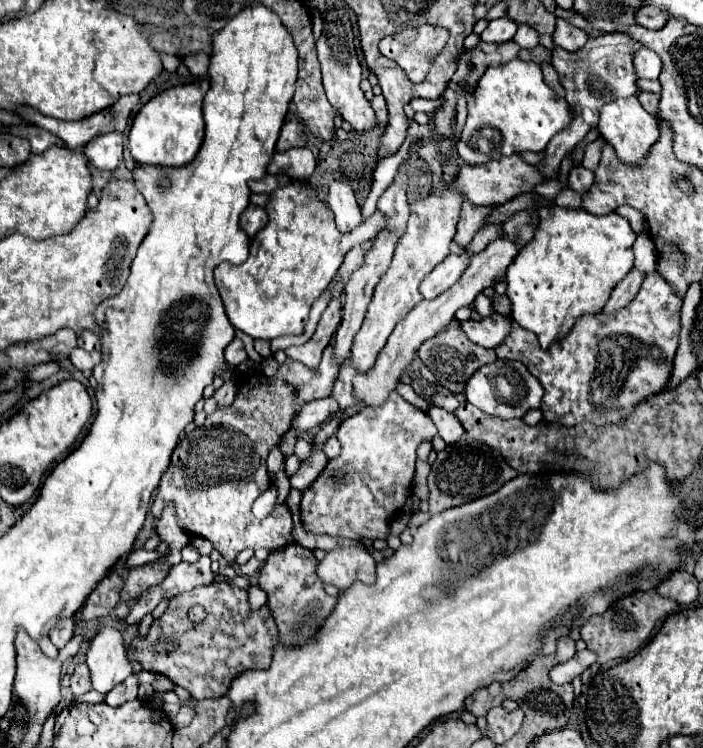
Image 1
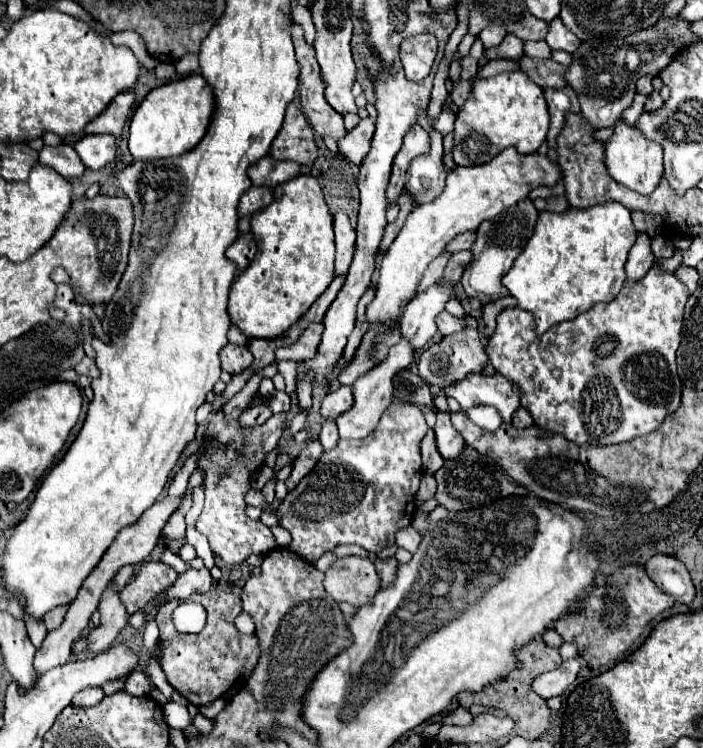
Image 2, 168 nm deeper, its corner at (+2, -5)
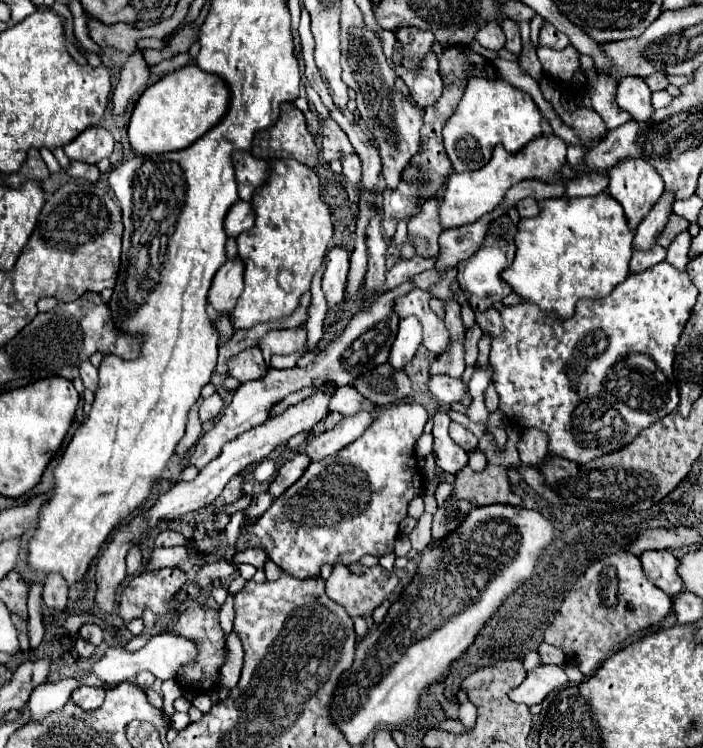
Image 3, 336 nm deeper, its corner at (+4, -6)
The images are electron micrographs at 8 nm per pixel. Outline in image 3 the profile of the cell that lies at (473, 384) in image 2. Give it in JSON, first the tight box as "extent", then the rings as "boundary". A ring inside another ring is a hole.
{"extent":[429,376,469,404],"boundary":[[[431,376],[429,390],[437,396],[439,402],[445,404],[461,402],[463,396],[467,396],[469,392],[469,388],[463,384],[461,378],[451,378],[451,376]]]}

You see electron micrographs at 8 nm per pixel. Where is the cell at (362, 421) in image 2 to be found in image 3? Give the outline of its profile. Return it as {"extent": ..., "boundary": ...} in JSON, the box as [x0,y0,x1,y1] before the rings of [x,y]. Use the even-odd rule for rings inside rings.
{"extent":[303,410,373,460],"boundary":[[[361,410],[355,416],[343,418],[333,430],[327,430],[319,436],[315,436],[305,448],[303,452],[311,458],[311,460],[321,460],[325,456],[337,454],[339,450],[343,450],[345,446],[349,446],[351,442],[355,442],[373,422],[373,412]]]}

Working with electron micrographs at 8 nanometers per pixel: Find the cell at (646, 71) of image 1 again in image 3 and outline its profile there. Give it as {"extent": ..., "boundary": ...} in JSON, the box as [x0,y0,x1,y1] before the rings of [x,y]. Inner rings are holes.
{"extent":[617,76,653,120],"boundary":[[[629,76],[619,82],[617,104],[621,110],[627,110],[633,120],[649,120],[653,114],[651,108],[651,90],[643,78]]]}

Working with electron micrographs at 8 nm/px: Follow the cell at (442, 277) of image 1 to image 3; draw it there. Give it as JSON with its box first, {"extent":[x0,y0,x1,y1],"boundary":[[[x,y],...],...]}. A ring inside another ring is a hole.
{"extent":[389,318,423,368],"boundary":[[[403,318],[399,322],[399,332],[397,332],[397,338],[393,342],[393,348],[391,348],[391,356],[389,356],[389,364],[393,368],[403,368],[405,364],[409,364],[419,348],[423,340],[423,326],[419,322],[419,318]]]}

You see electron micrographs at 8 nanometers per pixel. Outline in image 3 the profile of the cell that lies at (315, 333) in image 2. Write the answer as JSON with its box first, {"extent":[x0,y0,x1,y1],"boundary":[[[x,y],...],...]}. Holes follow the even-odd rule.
{"extent":[259,326,307,360],"boundary":[[[303,326],[289,330],[271,330],[261,340],[259,348],[263,350],[265,360],[273,354],[295,354],[307,344],[307,330]]]}

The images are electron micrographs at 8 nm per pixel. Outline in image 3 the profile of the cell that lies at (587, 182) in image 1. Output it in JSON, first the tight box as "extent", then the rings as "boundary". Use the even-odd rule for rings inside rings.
{"extent":[517,198,539,218],"boundary":[[[525,198],[517,204],[517,210],[521,214],[521,218],[531,218],[531,216],[537,216],[539,214],[539,202],[533,200],[533,198]]]}

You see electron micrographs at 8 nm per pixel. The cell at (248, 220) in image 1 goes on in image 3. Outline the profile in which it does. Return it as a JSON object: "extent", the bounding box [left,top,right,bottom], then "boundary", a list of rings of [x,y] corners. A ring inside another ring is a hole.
{"extent":[209,256,245,312],"boundary":[[[239,256],[229,258],[221,266],[221,270],[217,270],[209,290],[209,304],[215,310],[229,312],[235,306],[243,290],[243,274],[245,274],[245,264],[241,262]]]}

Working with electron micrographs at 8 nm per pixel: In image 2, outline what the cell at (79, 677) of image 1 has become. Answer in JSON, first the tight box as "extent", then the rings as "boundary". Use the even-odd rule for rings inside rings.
{"extent":[73,687,105,707],"boundary":[[[87,687],[87,689],[79,691],[73,697],[73,705],[77,705],[77,707],[91,707],[91,705],[97,705],[103,697],[105,697],[103,689],[99,689],[99,687]]]}

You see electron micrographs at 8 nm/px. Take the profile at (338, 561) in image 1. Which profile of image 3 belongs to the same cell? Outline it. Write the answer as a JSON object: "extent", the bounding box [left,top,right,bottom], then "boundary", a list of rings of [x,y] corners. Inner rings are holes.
{"extent":[327,562,397,616],"boundary":[[[355,562],[353,566],[333,568],[333,574],[327,580],[327,596],[337,604],[341,604],[349,612],[349,616],[367,616],[393,592],[395,586],[397,586],[397,576],[393,572],[383,570],[381,566],[367,568]]]}

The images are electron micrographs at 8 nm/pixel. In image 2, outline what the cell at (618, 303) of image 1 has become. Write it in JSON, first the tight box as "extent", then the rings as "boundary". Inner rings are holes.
{"extent":[625,233,655,281],"boundary":[[[639,233],[637,237],[637,243],[633,245],[631,253],[629,253],[629,261],[625,265],[627,269],[627,281],[637,281],[641,279],[647,269],[653,265],[655,261],[655,255],[651,251],[651,239],[647,233]]]}

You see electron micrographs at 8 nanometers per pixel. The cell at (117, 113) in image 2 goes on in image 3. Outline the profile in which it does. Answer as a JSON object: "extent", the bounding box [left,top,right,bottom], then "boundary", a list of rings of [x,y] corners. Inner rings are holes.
{"extent":[111,50,149,116],"boundary":[[[137,50],[121,68],[121,80],[113,90],[111,112],[115,116],[123,114],[131,96],[137,92],[143,92],[147,88],[147,80],[149,80],[149,66],[143,60],[141,50]]]}

